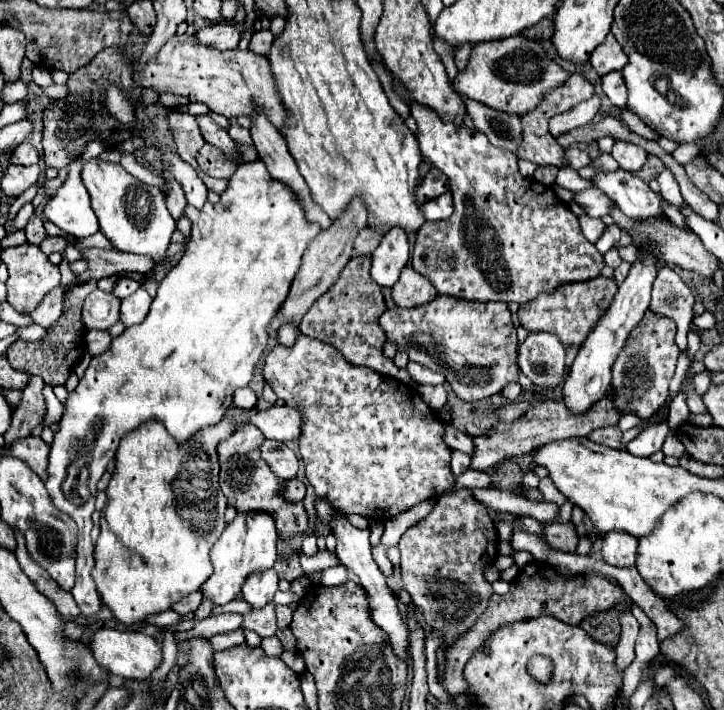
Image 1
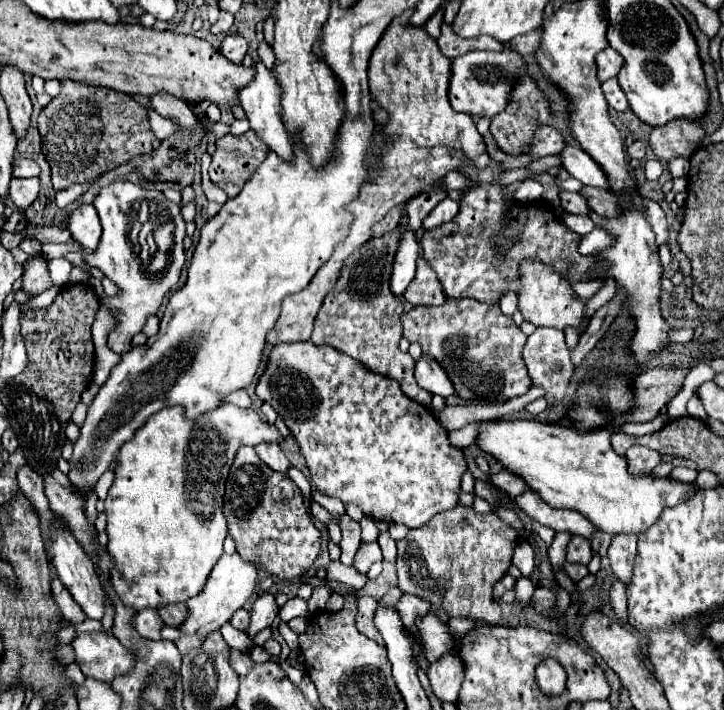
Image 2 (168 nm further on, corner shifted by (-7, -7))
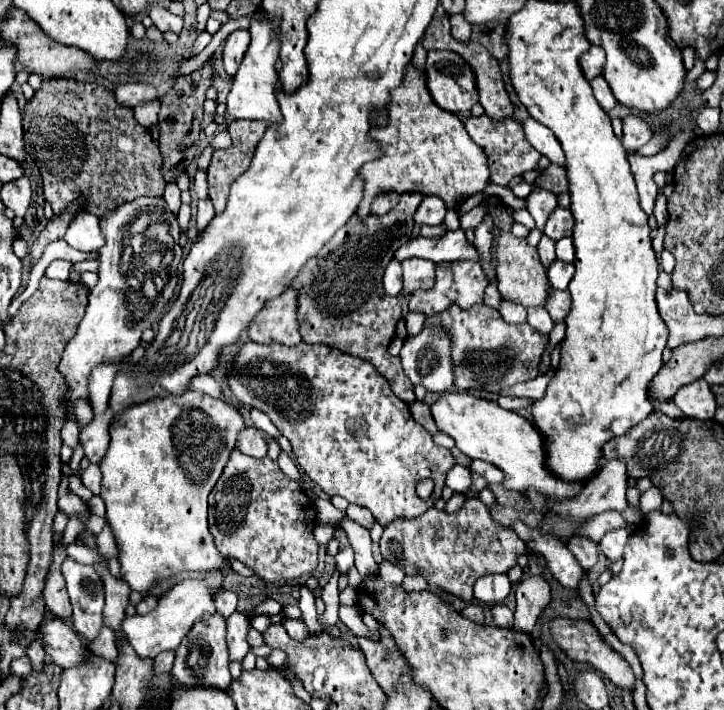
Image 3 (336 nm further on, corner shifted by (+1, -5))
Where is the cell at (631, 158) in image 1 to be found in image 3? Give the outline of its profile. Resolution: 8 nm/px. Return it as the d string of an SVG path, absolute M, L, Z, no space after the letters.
M628 115L624 117L624 135L622 135L622 145L628 149L628 151L638 151L642 145L646 145L652 137L652 129L650 125L636 117L636 115Z

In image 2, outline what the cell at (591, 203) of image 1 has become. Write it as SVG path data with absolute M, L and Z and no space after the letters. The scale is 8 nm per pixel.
M562 191L560 193L560 203L562 207L572 214L588 215L588 201L584 199L584 195L580 193L570 193L570 191Z

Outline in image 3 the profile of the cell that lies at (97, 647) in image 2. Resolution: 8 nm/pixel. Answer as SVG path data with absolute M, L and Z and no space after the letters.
M58 617L46 619L40 627L36 627L36 633L42 639L44 651L62 669L74 667L90 657L90 651L82 645L82 639Z

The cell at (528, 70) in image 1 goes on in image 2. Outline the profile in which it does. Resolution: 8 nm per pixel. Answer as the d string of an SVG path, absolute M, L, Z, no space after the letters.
M504 45L502 51L470 51L452 61L452 79L450 79L450 103L456 111L468 113L474 119L496 117L502 113L512 97L512 89L518 77L528 75L528 67L520 53L510 45Z

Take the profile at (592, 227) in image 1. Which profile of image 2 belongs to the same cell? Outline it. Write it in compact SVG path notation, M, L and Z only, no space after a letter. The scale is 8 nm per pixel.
M562 215L560 219L562 219L562 223L564 223L568 229L576 231L578 235L588 235L588 233L594 229L592 219L586 217L586 215Z

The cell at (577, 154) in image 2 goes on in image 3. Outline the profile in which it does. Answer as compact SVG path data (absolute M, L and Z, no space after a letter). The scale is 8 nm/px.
M528 117L522 123L522 127L524 127L524 135L528 137L528 143L532 143L532 147L536 151L546 155L552 163L564 165L564 151L562 151L558 139L554 137L554 133L548 127L544 127L542 123L538 123L532 117Z

